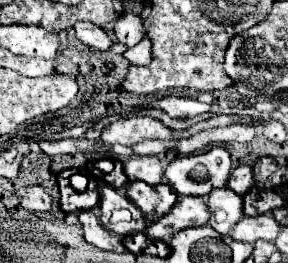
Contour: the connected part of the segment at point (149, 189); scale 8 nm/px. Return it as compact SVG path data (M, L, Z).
M131 182L127 186L127 198L143 210L143 214L147 216L147 222L155 222L173 208L177 194L169 184L149 186L145 182Z

